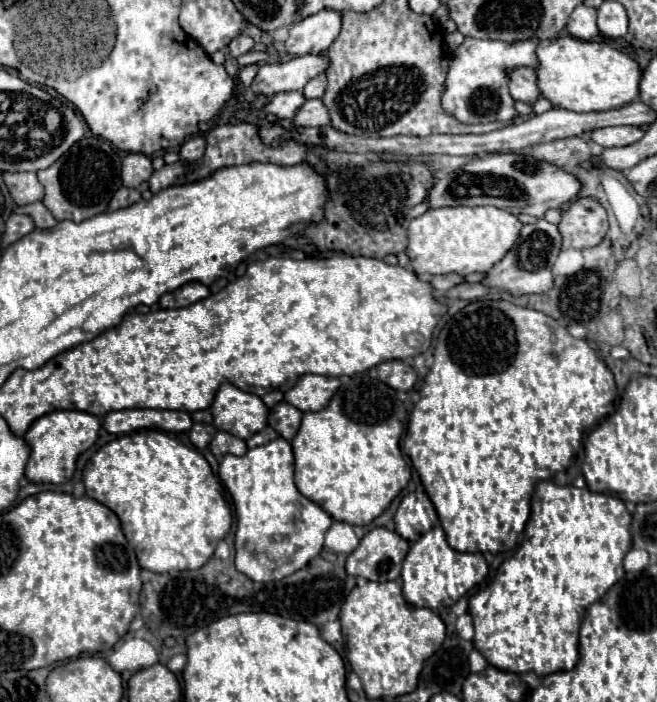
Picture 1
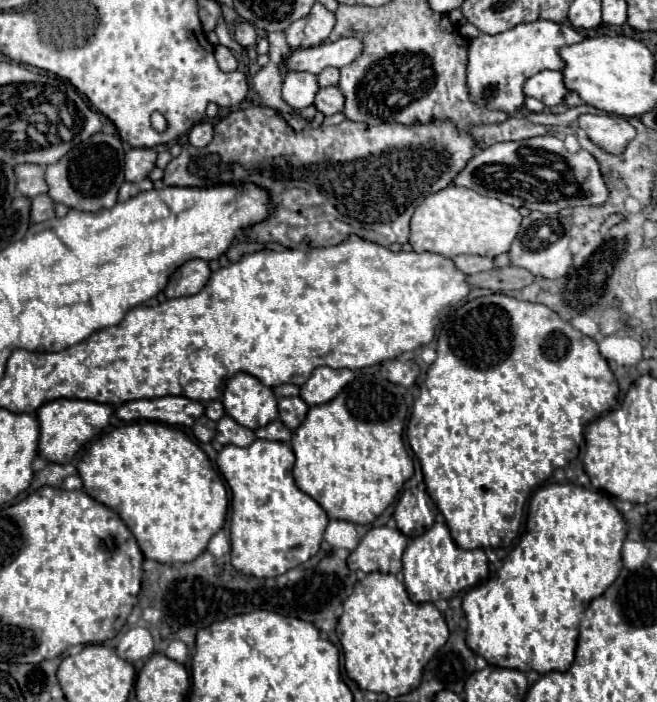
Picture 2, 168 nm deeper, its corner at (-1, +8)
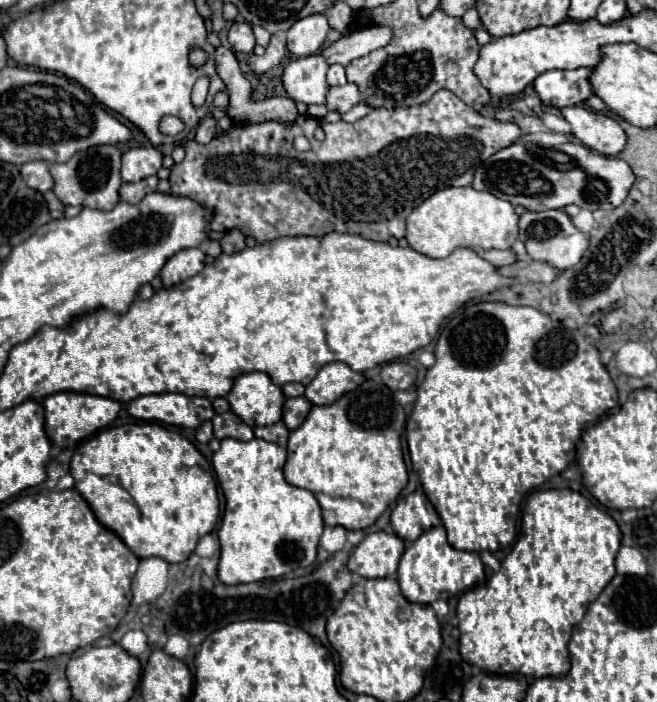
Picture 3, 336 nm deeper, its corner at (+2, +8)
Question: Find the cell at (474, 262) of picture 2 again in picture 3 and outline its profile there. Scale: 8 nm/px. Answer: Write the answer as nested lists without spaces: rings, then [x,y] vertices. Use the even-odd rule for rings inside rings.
[[[507,248],[507,250],[477,250],[477,254],[481,256],[481,258],[485,258],[487,262],[491,262],[493,266],[509,266],[509,264],[513,264],[513,262],[517,262],[517,256],[515,256],[515,252],[511,250],[511,248]]]

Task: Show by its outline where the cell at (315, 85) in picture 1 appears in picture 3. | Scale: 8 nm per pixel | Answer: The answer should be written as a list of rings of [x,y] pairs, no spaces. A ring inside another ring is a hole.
[[[331,64],[329,72],[327,72],[327,82],[329,82],[329,86],[343,86],[343,84],[347,84],[345,68],[341,64]]]

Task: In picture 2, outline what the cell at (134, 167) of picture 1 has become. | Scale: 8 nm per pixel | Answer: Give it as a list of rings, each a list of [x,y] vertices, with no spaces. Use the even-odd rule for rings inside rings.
[[[132,148],[126,152],[126,180],[140,182],[156,166],[156,152],[150,148]]]

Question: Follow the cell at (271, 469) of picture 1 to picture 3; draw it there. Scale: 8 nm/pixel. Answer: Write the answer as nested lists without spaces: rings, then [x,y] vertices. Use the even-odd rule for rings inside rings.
[[[223,438],[219,452],[213,454],[213,468],[219,486],[225,494],[225,512],[219,528],[221,556],[217,566],[217,576],[223,584],[243,584],[259,582],[267,578],[279,578],[293,572],[295,568],[305,568],[313,564],[317,556],[317,544],[323,534],[323,518],[317,498],[303,488],[287,484],[283,478],[283,466],[287,460],[287,450],[279,444],[253,438],[249,442]]]

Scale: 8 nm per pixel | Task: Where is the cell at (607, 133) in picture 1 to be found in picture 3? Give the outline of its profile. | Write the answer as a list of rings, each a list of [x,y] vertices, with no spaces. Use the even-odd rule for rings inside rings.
[[[567,106],[561,108],[561,114],[571,124],[571,134],[587,148],[607,156],[615,156],[623,150],[627,136],[611,116],[587,110],[585,106]]]

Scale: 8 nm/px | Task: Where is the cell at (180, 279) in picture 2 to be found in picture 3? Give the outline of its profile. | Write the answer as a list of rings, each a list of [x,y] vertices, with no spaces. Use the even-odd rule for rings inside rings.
[[[185,248],[175,252],[161,268],[161,280],[165,288],[171,288],[195,274],[205,266],[205,254],[199,248]]]

